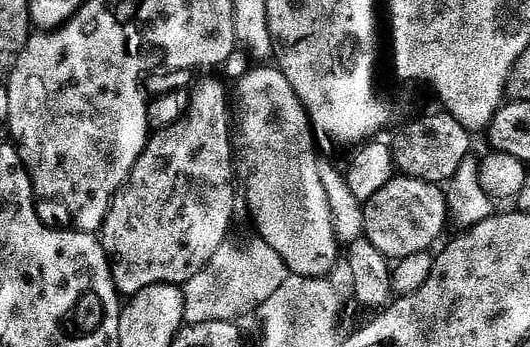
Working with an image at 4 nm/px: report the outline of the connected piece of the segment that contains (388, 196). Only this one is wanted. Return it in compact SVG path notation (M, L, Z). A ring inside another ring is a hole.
M399 175L365 201L365 239L391 262L406 262L410 255L430 252L448 225L446 193L437 184Z

